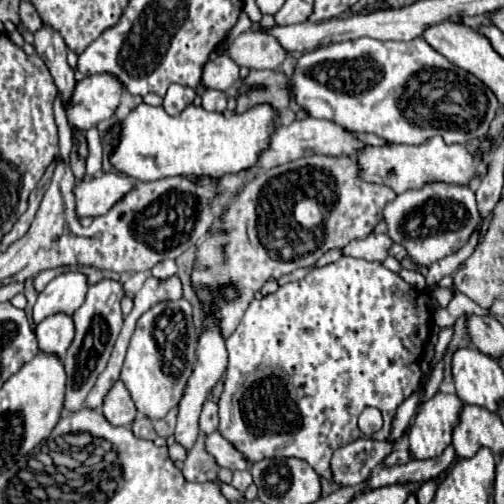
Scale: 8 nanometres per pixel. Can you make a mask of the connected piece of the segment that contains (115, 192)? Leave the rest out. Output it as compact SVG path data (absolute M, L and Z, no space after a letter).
M109 172L97 178L81 180L75 186L75 200L77 200L77 216L101 216L107 214L125 194L135 188L135 182L123 174Z

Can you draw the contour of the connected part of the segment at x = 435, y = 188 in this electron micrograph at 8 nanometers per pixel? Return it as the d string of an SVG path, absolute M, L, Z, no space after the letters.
M427 184L421 190L403 192L389 202L385 206L385 222L389 226L387 234L393 238L393 242L403 244L415 264L429 266L463 248L479 228L481 214L475 192L469 186L461 188L453 184Z

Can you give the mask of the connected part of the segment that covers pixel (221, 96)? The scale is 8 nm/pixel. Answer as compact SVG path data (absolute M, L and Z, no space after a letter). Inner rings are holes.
M205 90L203 94L203 108L205 110L215 110L215 112L225 112L227 106L227 94L221 90Z

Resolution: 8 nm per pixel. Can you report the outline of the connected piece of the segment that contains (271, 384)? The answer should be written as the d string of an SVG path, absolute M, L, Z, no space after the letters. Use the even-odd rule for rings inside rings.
M341 256L337 262L331 262L327 266L311 270L305 278L293 280L287 284L281 284L277 292L263 296L261 300L253 300L249 308L245 310L243 320L239 322L237 330L227 338L227 352L229 352L229 364L225 372L225 388L219 398L219 432L241 452L245 452L245 458L251 462L259 462L265 458L299 458L305 460L321 478L333 482L331 474L331 456L337 448L343 448L359 438L365 438L365 434L357 428L357 418L363 412L363 408L373 406L381 410L383 414L383 428L377 434L371 434L373 440L387 440L393 430L393 420L397 414L397 408L403 400L407 400L419 386L421 380L421 368L419 362L423 360L429 336L431 336L433 324L433 308L427 306L427 294L419 292L411 284L407 284L399 274L387 270L383 262L367 262L351 256ZM425 298L425 312L419 310L421 300Z

